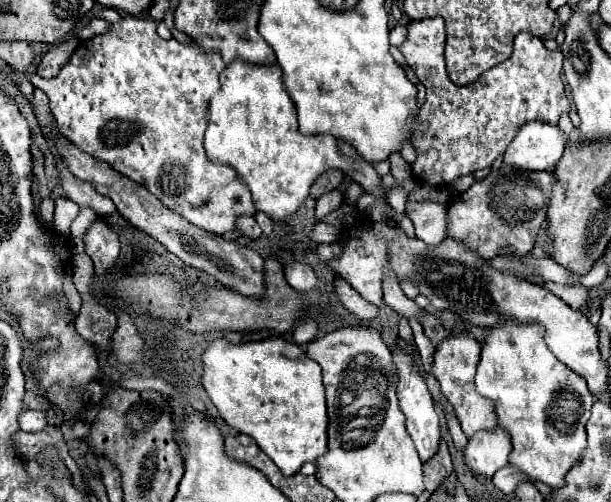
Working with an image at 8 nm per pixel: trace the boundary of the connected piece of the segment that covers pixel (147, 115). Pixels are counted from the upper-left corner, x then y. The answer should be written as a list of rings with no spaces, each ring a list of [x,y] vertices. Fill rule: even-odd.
[[[123,16],[121,22],[113,22],[107,32],[79,42],[55,78],[45,80],[33,74],[29,80],[49,96],[51,114],[57,120],[59,132],[81,152],[107,162],[119,174],[145,186],[169,210],[187,218],[187,222],[221,236],[233,230],[237,216],[255,214],[251,194],[247,194],[247,186],[235,178],[235,170],[211,162],[203,150],[207,108],[211,96],[219,90],[221,70],[223,60],[217,50],[203,50],[195,42],[181,44],[175,38],[163,40],[155,32],[153,18]]]

